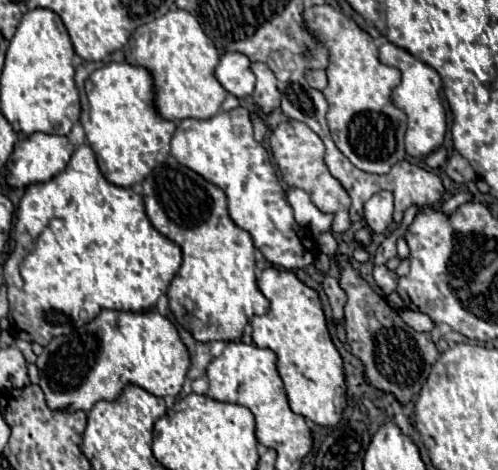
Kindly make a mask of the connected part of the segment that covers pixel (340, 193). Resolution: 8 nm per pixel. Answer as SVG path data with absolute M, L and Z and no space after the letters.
M286 121L280 123L268 139L270 145L270 153L274 155L274 163L278 167L280 161L280 175L284 179L284 183L288 187L298 187L302 191L306 191L312 199L312 203L324 211L324 213L334 213L336 215L336 227L332 227L334 233L344 233L350 227L350 217L348 217L348 209L350 209L350 197L346 193L346 189L340 185L338 179L334 179L324 163L324 143L322 139L308 129L308 125L300 123L300 121Z

